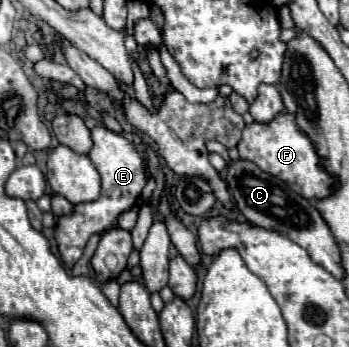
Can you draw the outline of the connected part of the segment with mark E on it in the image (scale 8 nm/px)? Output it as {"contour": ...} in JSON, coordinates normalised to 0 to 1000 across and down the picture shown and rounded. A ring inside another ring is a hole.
{"contour":[[[295,363],[266,369],[261,392],[266,392],[266,427],[255,432],[255,455],[272,473],[278,496],[289,501],[289,559],[266,582],[215,588],[203,617],[163,628],[158,692],[169,703],[169,738],[192,772],[209,772],[209,761],[238,738],[238,715],[266,674],[301,674],[318,657],[330,657],[335,628],[393,588],[421,524],[410,455],[381,409],[370,409],[352,386],[318,380]]]}

